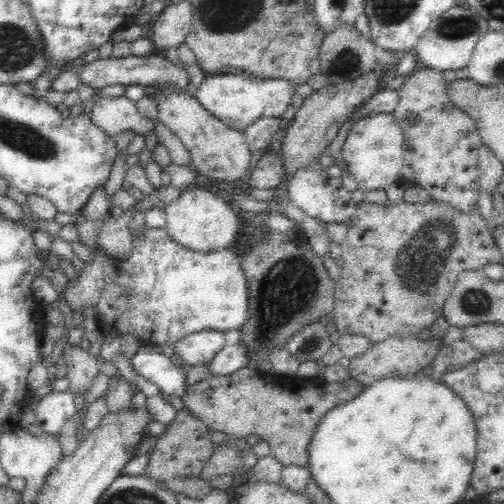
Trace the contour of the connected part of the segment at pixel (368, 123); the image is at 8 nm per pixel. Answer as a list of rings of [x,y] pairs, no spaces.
[[[384,112],[368,114],[356,121],[351,126],[342,147],[344,161],[358,182],[357,188],[364,192],[386,190],[391,184],[400,181],[404,152],[405,140],[402,128],[399,127],[393,114]]]

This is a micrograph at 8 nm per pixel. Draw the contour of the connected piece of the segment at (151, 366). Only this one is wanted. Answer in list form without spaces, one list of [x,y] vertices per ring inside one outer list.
[[[143,345],[130,361],[136,373],[158,386],[162,393],[169,396],[186,394],[187,374],[181,366],[166,358],[158,346]]]

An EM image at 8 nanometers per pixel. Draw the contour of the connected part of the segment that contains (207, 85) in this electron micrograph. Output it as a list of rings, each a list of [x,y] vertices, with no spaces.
[[[220,72],[207,74],[197,88],[195,97],[206,111],[222,120],[226,126],[243,132],[258,118],[281,118],[295,92],[296,85],[283,78],[263,79],[249,73]]]

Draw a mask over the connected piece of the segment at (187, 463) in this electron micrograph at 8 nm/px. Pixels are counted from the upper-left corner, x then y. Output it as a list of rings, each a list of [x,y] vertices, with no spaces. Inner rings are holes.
[[[188,410],[176,412],[172,422],[166,424],[166,428],[167,430],[157,437],[154,450],[148,453],[148,466],[144,469],[144,475],[158,484],[172,480],[172,478],[200,475],[211,457],[209,428]]]

